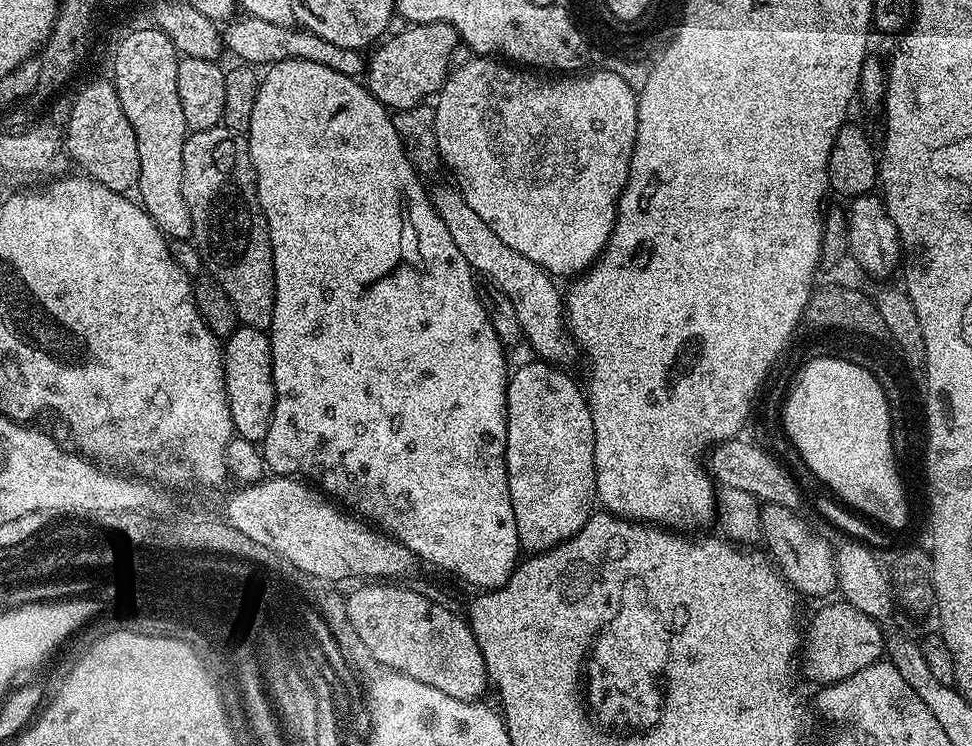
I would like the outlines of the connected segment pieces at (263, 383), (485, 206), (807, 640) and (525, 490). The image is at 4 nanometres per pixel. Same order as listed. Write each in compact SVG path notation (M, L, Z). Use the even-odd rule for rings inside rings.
M238 326L234 334L223 341L224 385L230 406L232 430L237 437L259 445L270 430L270 418L274 414L276 391L272 381L272 342L268 332Z
M496 58L472 59L476 60L468 60L461 68L456 66L451 69L448 79L444 81L434 100L436 137L443 167L449 168L456 175L455 183L466 198L466 206L470 206L470 210L474 210L474 214L478 214L478 218L482 218L482 222L486 222L486 226L490 226L490 230L494 230L494 234L498 234L498 238L502 238L502 242L510 246L510 250L518 250L522 258L530 258L530 262L556 278L575 278L581 272L587 272L608 245L616 221L616 207L630 174L630 158L634 154L638 134L636 108L632 108L632 92L628 92L628 88L624 88L624 84L616 80L616 76L609 74L592 74L592 80L581 80L578 74L564 74L559 78L552 78L556 80L540 81L535 71L521 70Z
M843 600L822 607L806 628L802 646L802 668L817 684L842 681L883 657L886 636L876 620Z
M539 358L533 359L533 364L524 364L520 369L513 371L508 377L508 429L506 430L506 470L510 482L510 503L514 506L514 522L518 522L518 538L520 547L525 553L535 554L545 552L562 542L566 542L592 516L597 507L596 499L596 471L594 470L594 418L588 405L585 389L580 388L567 376L563 367L549 364Z

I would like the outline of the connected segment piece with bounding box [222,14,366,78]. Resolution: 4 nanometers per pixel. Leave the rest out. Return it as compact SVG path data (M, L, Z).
M247 14L233 19L228 24L223 29L222 39L225 49L229 53L232 51L237 56L237 61L249 66L271 66L283 60L305 60L318 62L318 66L330 66L330 70L338 70L338 74L346 74L353 78L363 77L366 72L362 60L360 64L359 58L356 57L359 55L351 48L340 49L334 46L334 42L326 42L326 38L318 38L318 34L305 32L299 26L262 22L262 18L254 18Z

